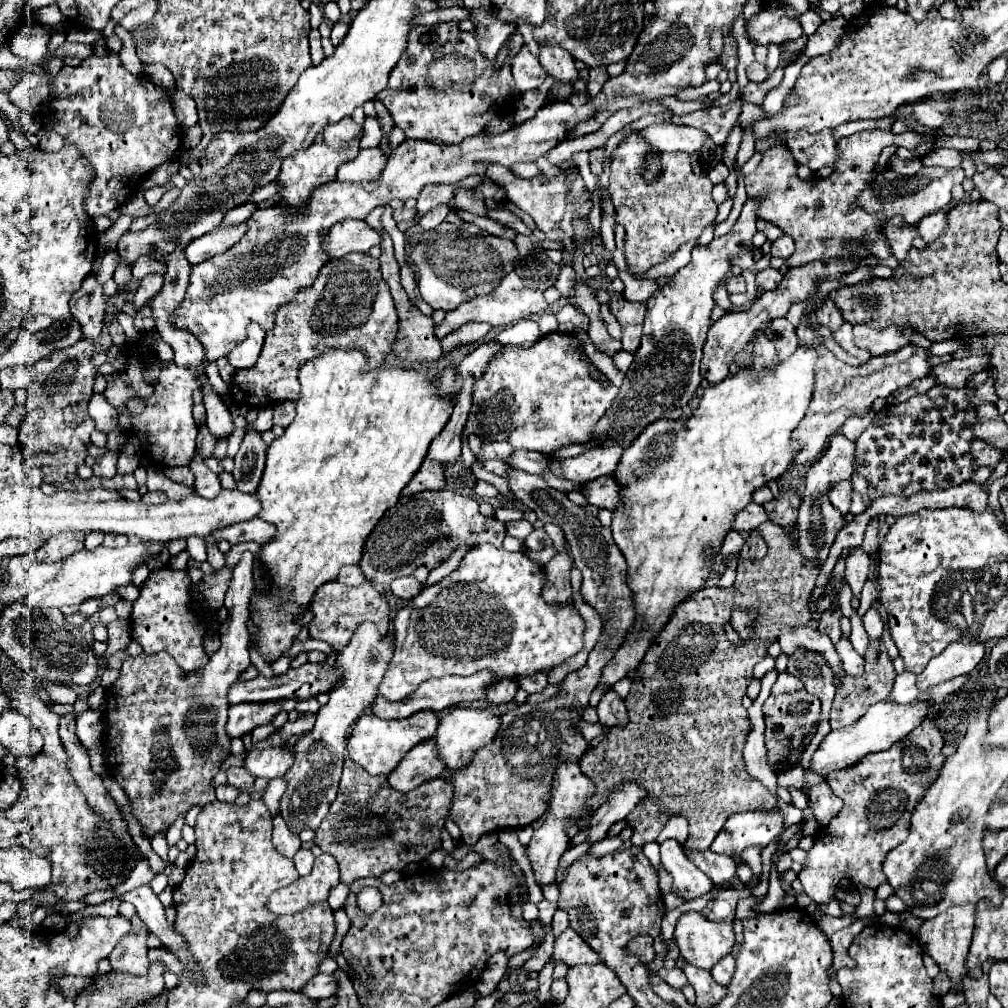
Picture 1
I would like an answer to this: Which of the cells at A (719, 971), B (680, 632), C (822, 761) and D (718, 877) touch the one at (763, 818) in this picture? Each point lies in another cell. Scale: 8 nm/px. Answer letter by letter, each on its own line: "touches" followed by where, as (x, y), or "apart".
A: apart
B: touches (730, 816)
C: apart
D: touches (720, 853)

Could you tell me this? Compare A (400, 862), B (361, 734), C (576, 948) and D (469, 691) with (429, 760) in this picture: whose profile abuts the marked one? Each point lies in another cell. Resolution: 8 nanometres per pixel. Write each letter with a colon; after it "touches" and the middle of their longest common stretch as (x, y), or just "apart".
A: touches (393, 787)
B: touches (406, 753)
C: apart
D: apart

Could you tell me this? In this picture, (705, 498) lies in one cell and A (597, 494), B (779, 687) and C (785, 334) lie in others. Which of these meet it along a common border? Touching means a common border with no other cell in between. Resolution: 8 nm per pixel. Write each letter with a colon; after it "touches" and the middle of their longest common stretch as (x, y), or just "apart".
A: touches (620, 491)
B: apart
C: touches (787, 358)

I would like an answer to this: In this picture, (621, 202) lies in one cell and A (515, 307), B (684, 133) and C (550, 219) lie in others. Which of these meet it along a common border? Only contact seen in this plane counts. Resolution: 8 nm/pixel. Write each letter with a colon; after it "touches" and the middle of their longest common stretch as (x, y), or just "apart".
A: apart
B: touches (647, 141)
C: apart

